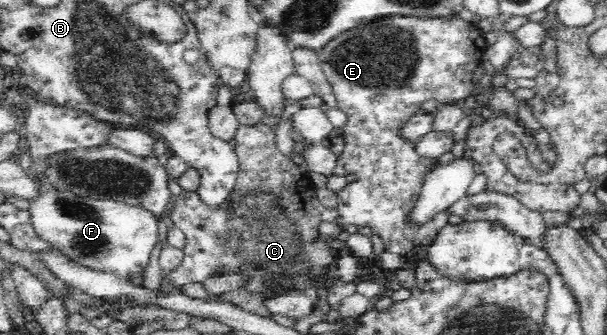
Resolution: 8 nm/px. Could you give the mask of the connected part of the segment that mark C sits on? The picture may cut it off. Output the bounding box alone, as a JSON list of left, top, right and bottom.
[166,24,342,304]

